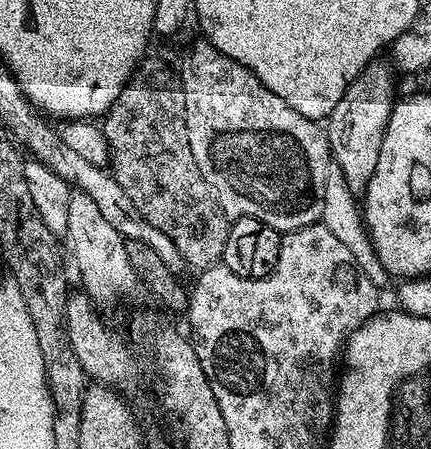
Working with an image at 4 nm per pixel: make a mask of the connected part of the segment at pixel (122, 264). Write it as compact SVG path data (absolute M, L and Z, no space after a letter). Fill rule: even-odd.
M75 191L69 197L69 225L65 242L71 246L71 255L79 262L79 275L83 278L82 290L91 298L92 303L115 303L126 295L131 295L135 287L140 286L137 273L133 273L133 265L129 265L129 257L125 253L123 236L105 221L101 209L84 191Z

